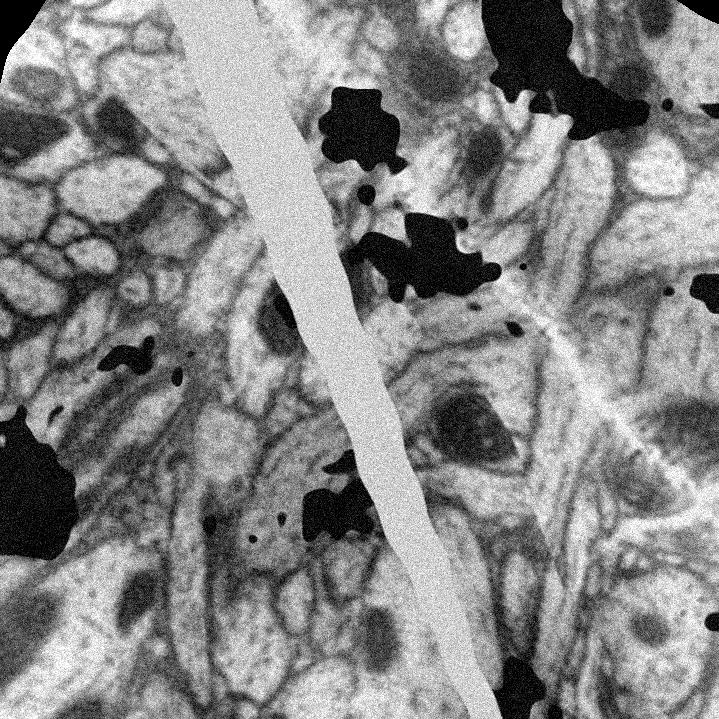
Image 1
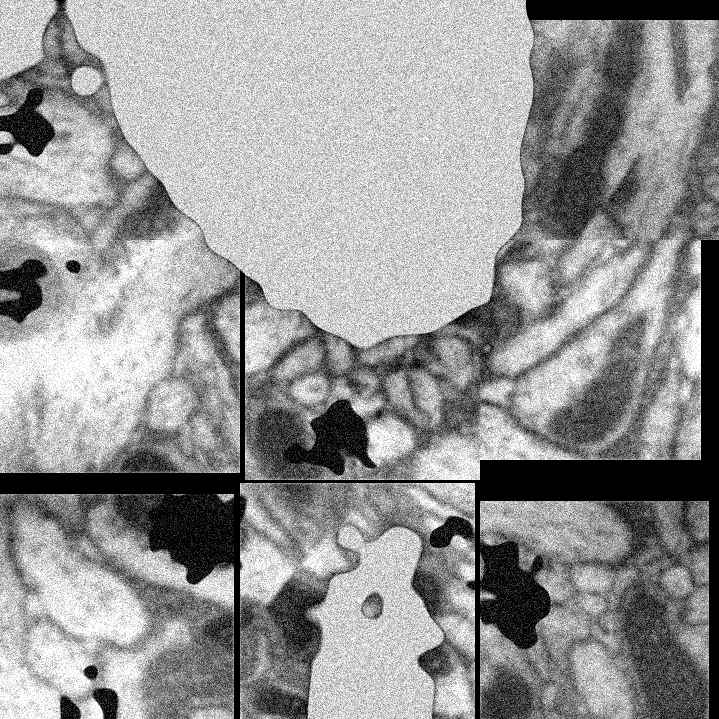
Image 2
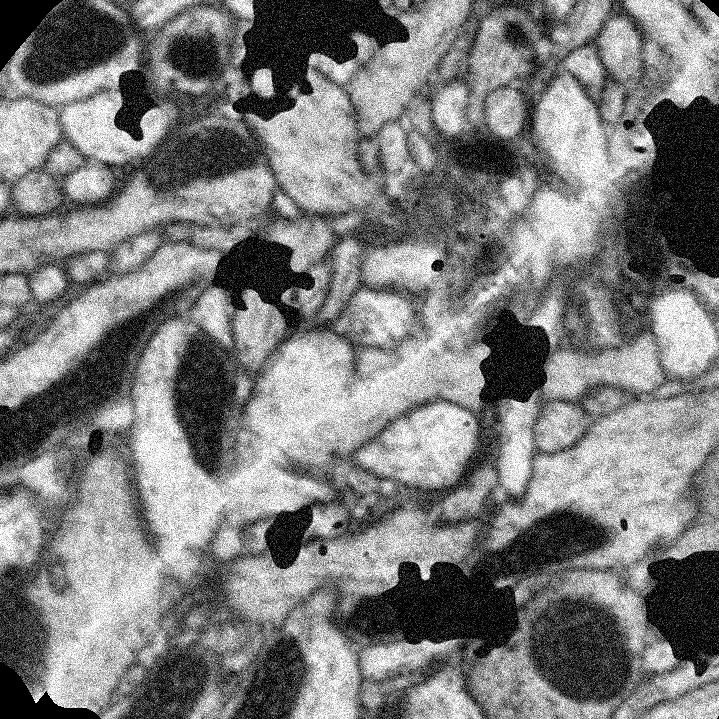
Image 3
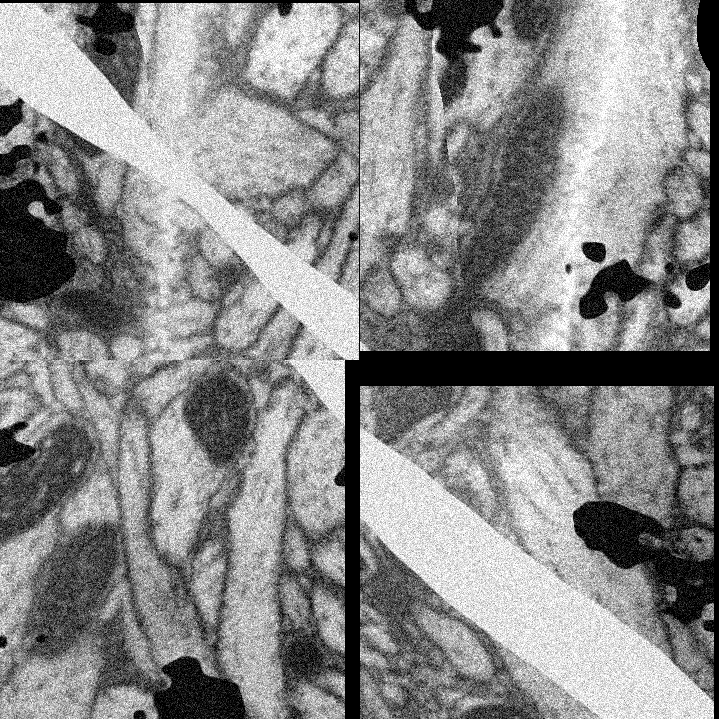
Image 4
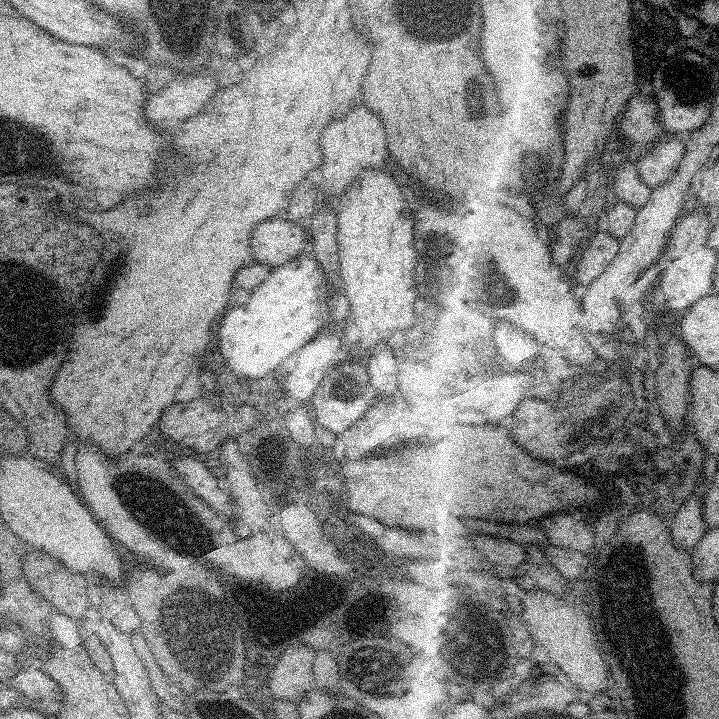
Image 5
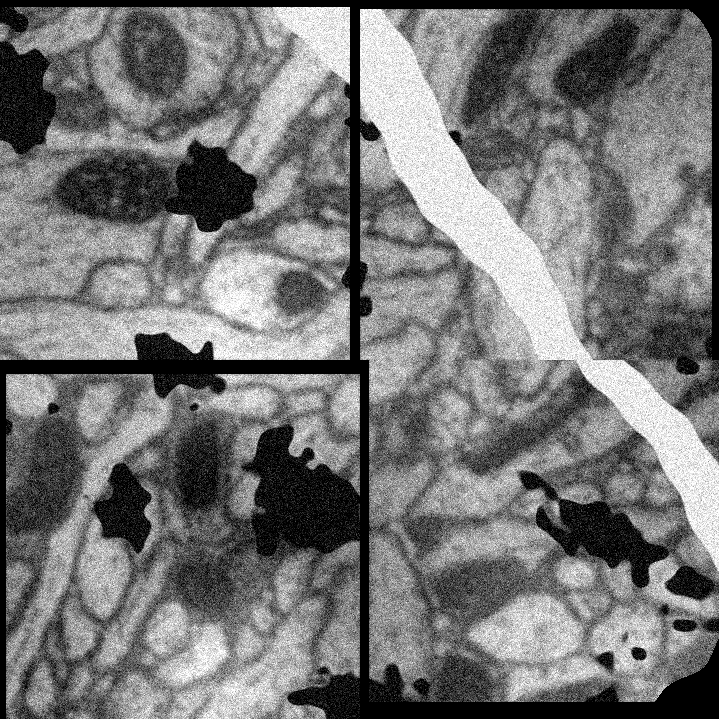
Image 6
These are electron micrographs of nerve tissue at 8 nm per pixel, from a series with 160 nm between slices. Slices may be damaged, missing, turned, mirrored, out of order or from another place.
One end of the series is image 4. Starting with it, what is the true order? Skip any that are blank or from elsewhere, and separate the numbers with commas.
4, 1, 6, 3, 2, 5

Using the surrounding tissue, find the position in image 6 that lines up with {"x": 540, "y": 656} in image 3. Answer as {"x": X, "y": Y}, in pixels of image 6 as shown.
{"x": 187, "y": 64}

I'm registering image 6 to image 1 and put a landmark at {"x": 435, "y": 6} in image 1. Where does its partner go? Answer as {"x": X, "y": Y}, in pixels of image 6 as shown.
{"x": 187, "y": 671}

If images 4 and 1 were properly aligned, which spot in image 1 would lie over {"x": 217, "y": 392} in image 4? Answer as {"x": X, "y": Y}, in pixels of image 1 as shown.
{"x": 484, "y": 439}

